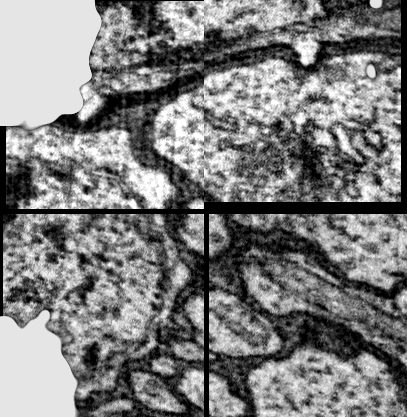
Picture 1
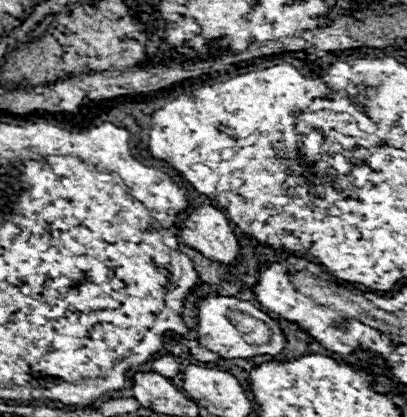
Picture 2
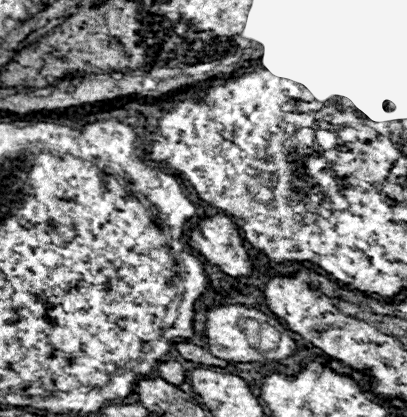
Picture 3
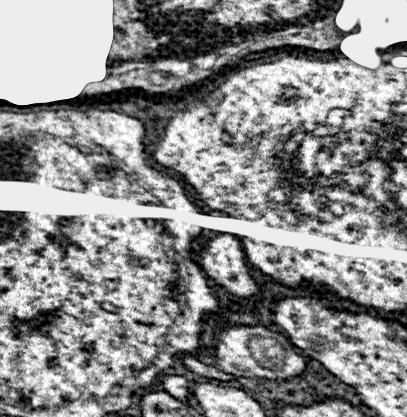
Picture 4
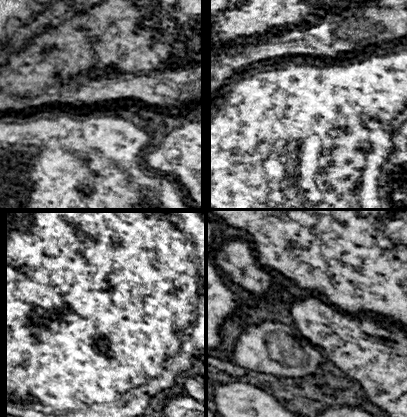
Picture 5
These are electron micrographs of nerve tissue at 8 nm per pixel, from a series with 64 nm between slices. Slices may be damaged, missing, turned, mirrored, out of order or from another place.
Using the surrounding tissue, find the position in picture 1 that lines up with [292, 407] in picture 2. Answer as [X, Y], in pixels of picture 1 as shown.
[297, 412]

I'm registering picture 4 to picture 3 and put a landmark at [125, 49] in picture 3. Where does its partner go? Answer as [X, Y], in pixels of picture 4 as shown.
[127, 38]

